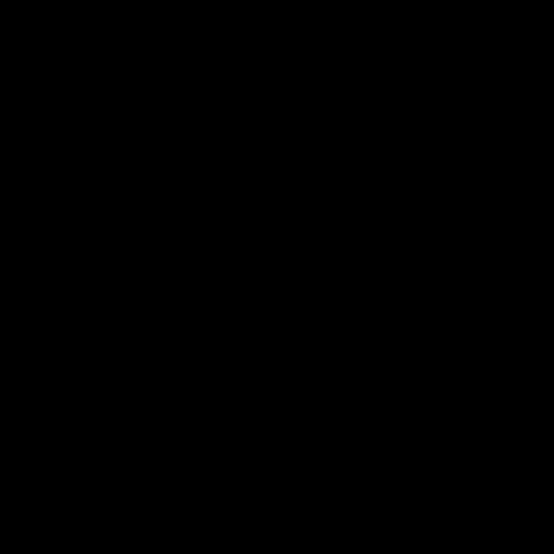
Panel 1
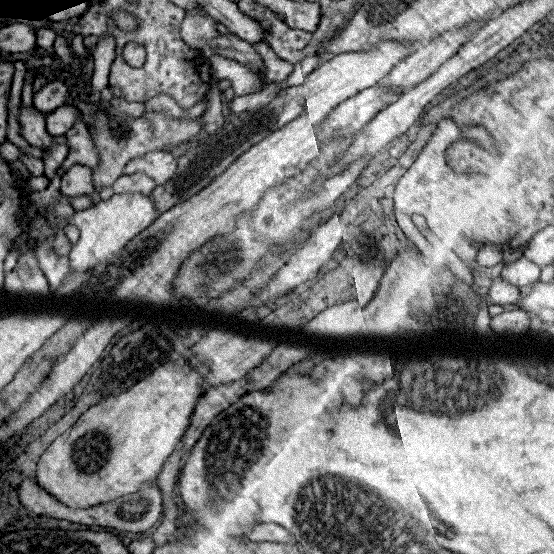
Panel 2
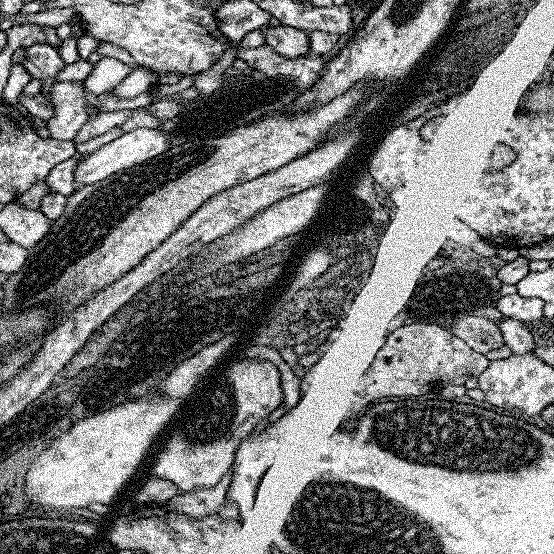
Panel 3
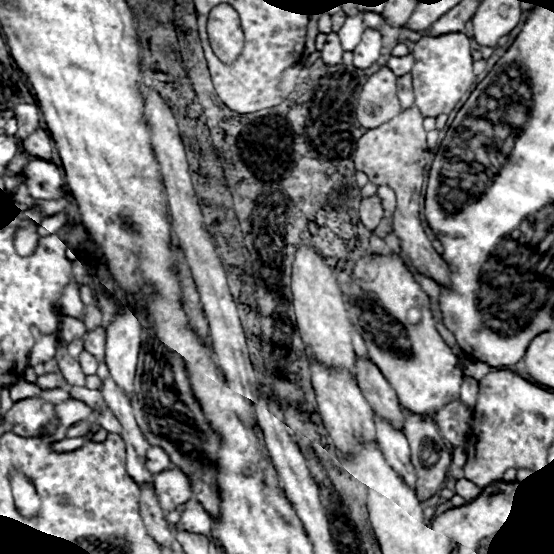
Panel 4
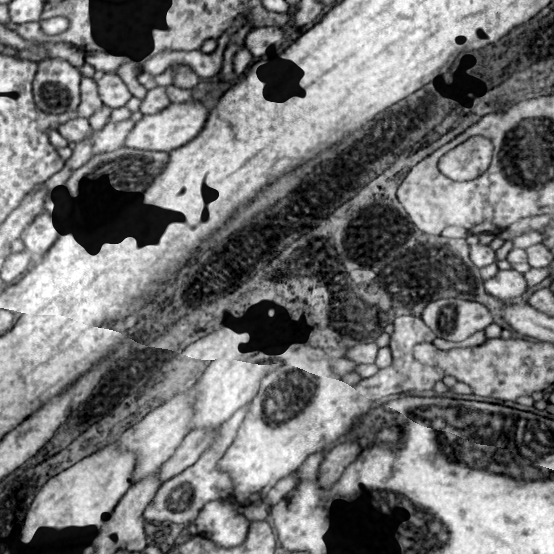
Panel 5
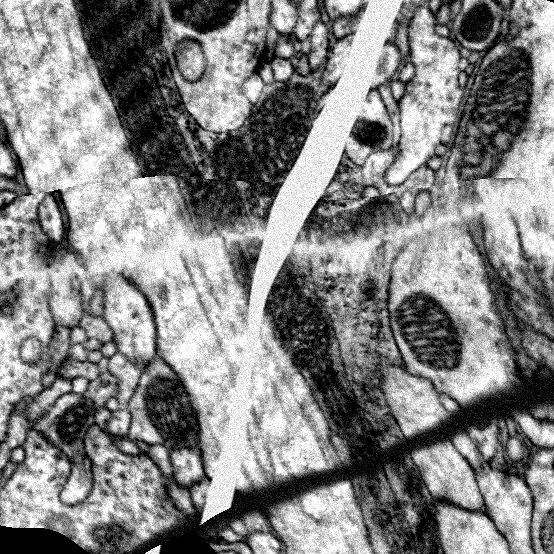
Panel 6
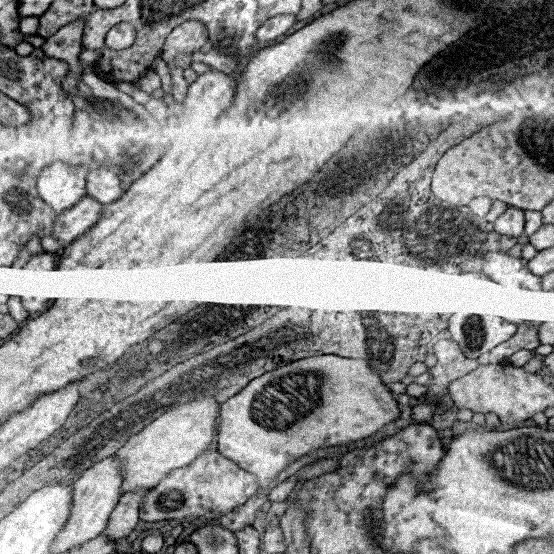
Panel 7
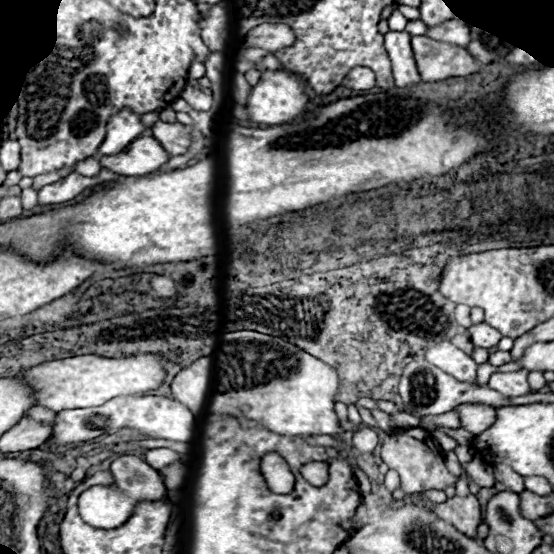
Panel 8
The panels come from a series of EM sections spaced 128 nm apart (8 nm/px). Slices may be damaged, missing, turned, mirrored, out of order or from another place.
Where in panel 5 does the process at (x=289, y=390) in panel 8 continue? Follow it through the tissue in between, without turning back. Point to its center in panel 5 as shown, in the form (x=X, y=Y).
(x=300, y=409)

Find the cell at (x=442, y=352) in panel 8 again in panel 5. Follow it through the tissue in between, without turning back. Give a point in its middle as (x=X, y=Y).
(x=522, y=318)

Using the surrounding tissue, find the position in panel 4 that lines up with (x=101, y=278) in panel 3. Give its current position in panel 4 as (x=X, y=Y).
(x=237, y=447)

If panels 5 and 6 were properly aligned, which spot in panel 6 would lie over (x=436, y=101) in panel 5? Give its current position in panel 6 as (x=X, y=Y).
(x=125, y=70)

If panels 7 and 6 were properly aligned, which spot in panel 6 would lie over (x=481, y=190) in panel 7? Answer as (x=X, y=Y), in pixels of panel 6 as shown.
(x=237, y=81)

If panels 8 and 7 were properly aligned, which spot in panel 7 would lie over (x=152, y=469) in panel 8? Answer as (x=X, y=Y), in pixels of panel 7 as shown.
(x=222, y=530)

